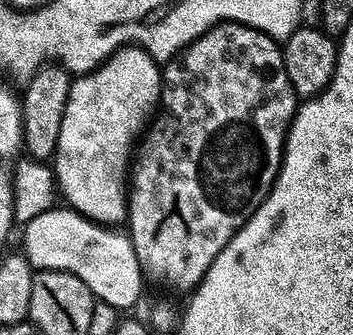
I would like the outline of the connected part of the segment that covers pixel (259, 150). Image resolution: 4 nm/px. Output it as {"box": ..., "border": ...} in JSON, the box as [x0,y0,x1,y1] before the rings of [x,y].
{"box":[127,23,299,295],"border":[[[225,23],[217,25],[210,33],[204,33],[194,45],[190,45],[184,53],[173,58],[164,66],[164,85],[162,87],[159,112],[152,122],[151,128],[144,134],[135,153],[135,164],[131,169],[131,192],[127,206],[127,234],[133,240],[135,255],[138,256],[139,267],[146,282],[154,281],[157,285],[166,285],[177,293],[189,295],[196,290],[202,279],[211,271],[215,259],[223,255],[223,251],[235,239],[235,235],[263,207],[263,203],[271,195],[277,177],[281,173],[281,165],[285,162],[285,140],[289,137],[289,128],[299,108],[299,98],[293,90],[291,79],[287,75],[285,55],[282,46],[273,37],[249,29],[246,25]]]}

